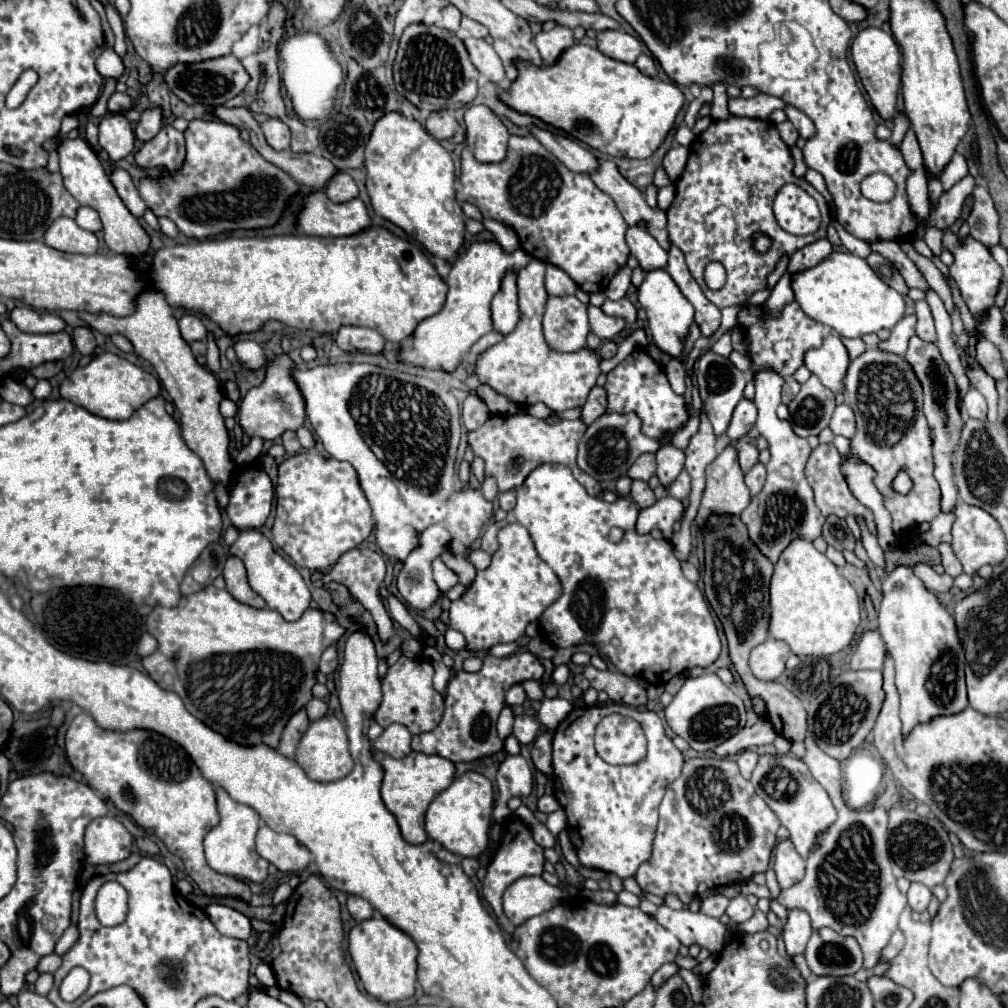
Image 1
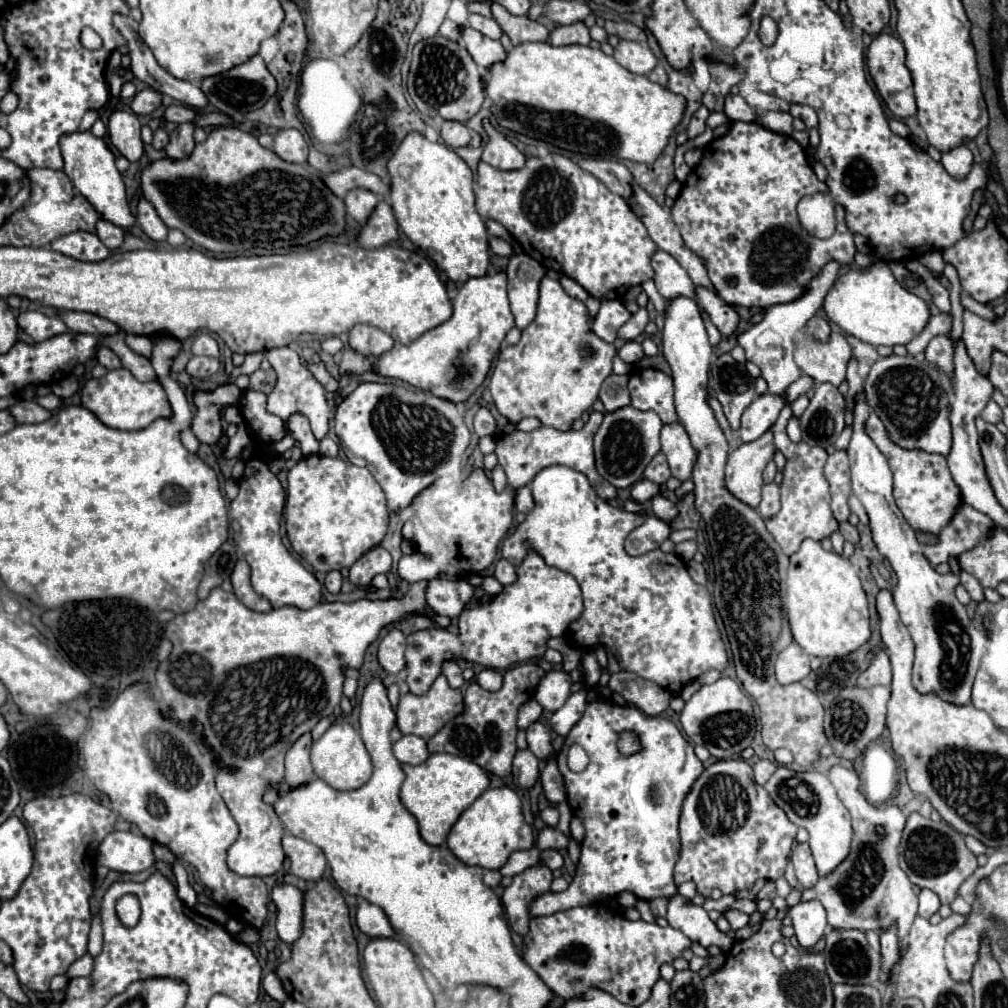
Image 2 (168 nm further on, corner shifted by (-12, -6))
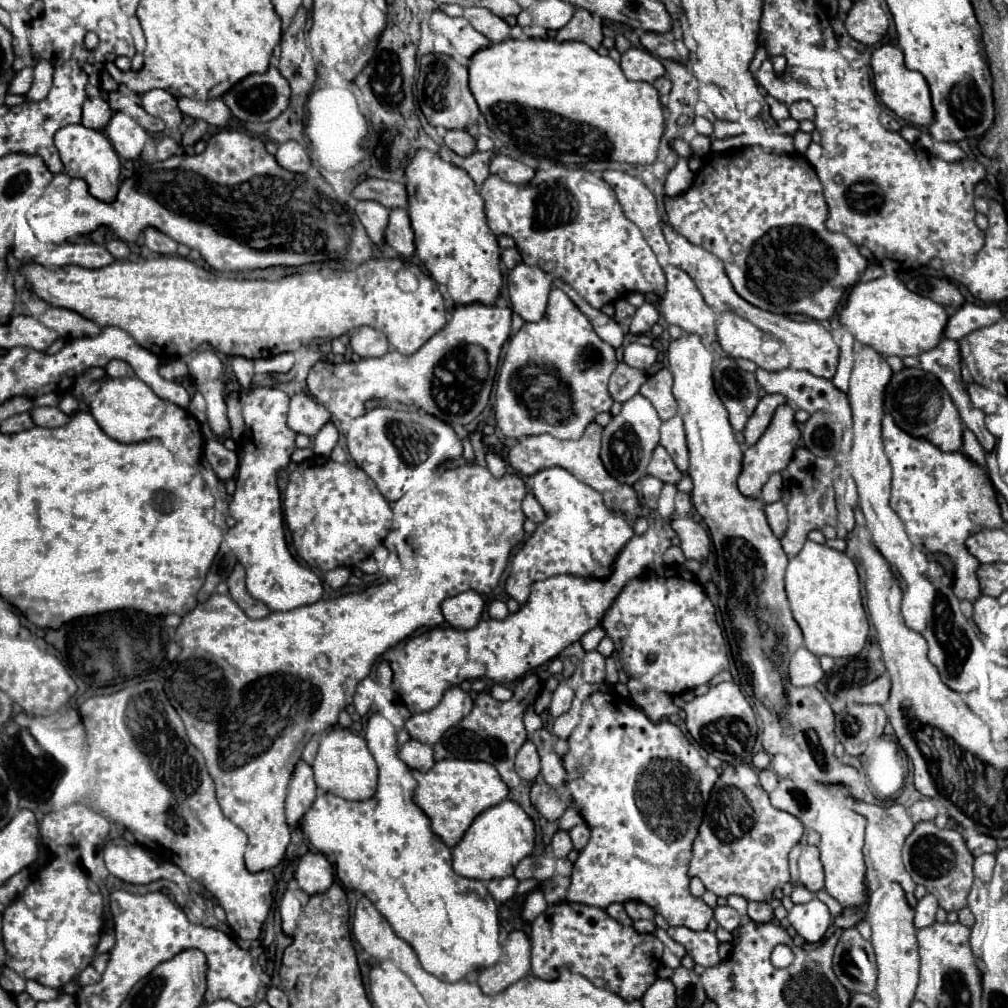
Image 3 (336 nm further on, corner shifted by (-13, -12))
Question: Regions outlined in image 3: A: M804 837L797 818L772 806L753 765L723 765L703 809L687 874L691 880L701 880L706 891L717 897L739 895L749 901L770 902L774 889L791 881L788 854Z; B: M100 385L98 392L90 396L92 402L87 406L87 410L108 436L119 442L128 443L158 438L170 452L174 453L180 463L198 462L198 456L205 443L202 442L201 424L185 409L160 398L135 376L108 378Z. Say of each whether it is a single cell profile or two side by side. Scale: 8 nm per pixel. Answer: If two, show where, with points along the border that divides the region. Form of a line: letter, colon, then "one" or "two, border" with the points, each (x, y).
A: one
B: one

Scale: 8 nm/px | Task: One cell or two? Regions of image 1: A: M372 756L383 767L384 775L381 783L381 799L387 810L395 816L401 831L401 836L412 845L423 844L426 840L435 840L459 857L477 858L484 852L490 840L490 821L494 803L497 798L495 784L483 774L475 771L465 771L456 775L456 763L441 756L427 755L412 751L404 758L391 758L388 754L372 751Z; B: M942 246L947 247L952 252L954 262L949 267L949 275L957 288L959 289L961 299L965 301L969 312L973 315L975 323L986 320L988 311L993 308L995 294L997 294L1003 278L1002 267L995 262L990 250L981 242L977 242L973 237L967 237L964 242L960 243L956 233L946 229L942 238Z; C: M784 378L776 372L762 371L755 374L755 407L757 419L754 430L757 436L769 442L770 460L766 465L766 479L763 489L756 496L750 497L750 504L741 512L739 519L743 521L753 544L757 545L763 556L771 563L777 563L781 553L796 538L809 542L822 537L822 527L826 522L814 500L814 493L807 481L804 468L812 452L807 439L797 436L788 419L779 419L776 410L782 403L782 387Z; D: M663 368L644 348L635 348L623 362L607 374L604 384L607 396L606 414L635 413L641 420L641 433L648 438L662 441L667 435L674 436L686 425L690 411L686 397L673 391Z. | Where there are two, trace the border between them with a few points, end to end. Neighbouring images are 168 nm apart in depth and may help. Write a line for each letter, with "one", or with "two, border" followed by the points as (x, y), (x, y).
A: two, border (456, 775), (450, 784), (428, 804), (424, 812), (423, 827), (428, 838)
B: one
C: one
D: one

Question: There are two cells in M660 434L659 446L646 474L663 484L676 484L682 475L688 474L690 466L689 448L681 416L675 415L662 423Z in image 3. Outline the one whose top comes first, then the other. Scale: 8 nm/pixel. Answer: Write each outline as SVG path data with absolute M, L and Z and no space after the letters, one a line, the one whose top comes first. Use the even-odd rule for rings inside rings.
M675 415L662 423L660 434L659 446L668 452L680 473L687 475L690 466L690 454L681 416Z
M662 446L656 448L650 465L646 469L646 474L660 480L663 484L676 484L683 475Z

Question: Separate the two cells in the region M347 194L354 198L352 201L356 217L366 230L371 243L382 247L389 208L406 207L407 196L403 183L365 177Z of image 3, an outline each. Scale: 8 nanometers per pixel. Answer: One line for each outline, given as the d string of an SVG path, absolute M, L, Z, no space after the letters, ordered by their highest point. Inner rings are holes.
M365 177L347 193L352 201L373 200L386 206L406 207L407 196L403 183L393 182L383 178Z
M359 200L353 204L356 217L366 234L379 246L383 246L383 232L389 217L389 208L373 200Z

